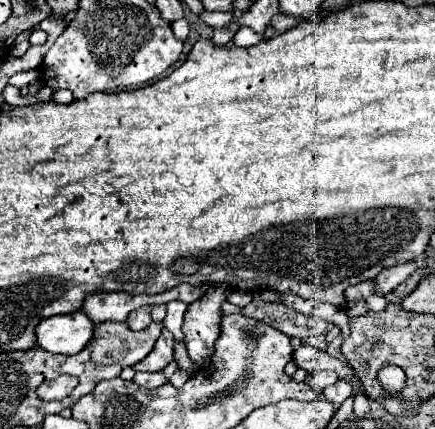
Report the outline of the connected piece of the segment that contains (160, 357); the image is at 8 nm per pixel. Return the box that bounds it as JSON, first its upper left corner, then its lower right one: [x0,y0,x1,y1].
[133,328,175,372]

